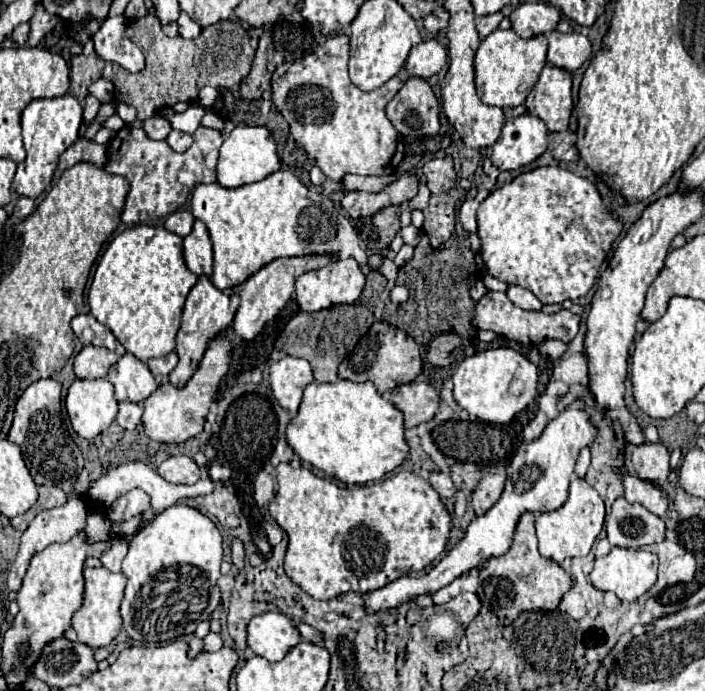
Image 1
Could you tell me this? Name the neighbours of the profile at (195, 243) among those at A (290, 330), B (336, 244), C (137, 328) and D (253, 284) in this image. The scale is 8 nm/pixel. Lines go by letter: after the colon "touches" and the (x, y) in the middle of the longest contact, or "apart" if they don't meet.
A: apart
B: touches (206, 228)
C: touches (185, 262)
D: apart

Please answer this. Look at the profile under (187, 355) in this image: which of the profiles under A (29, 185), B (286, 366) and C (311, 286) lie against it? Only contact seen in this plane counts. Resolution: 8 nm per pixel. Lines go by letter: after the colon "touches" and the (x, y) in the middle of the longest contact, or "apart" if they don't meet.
A: apart
B: apart
C: apart

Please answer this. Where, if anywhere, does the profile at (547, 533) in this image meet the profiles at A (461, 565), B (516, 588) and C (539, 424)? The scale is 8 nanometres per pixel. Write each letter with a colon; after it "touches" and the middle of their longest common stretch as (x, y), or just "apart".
A: touches (559, 506)
B: touches (538, 544)
C: apart

